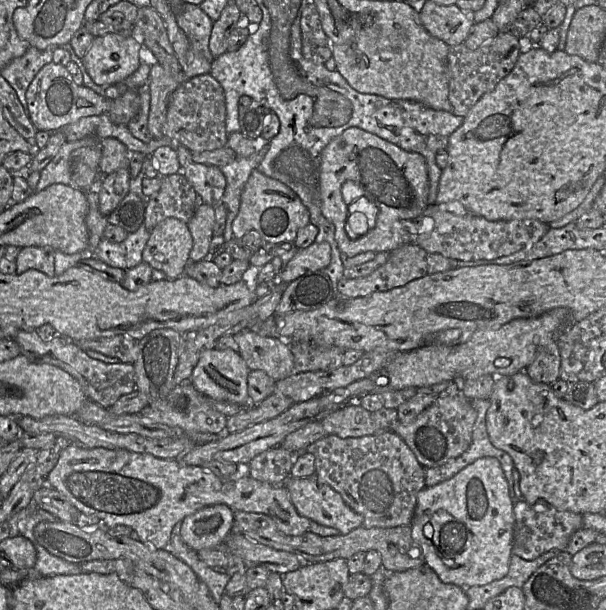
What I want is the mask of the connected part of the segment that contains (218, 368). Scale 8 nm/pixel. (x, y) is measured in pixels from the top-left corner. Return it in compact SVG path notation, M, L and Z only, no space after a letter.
M213 347L201 352L190 379L196 390L209 399L250 407L251 401L248 395L247 384L250 371L238 352L235 352L231 348L221 350Z

